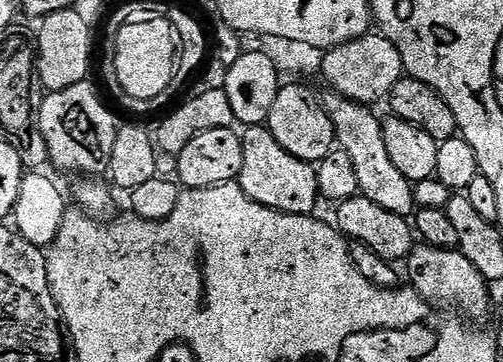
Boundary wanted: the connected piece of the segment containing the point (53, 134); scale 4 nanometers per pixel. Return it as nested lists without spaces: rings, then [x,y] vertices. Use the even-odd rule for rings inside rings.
[[[91,81],[44,94],[37,126],[48,146],[51,167],[72,171],[75,177],[103,177],[110,172],[113,141],[117,141],[119,127],[114,113],[103,104],[98,89]]]

